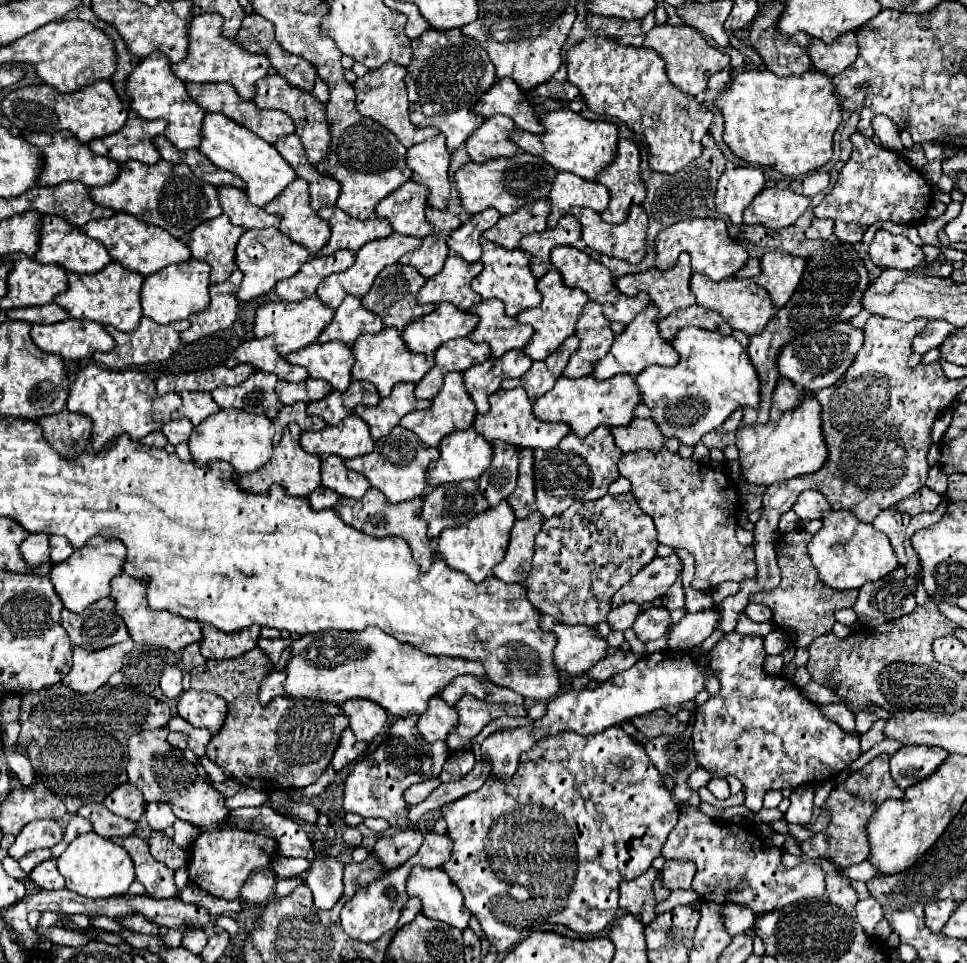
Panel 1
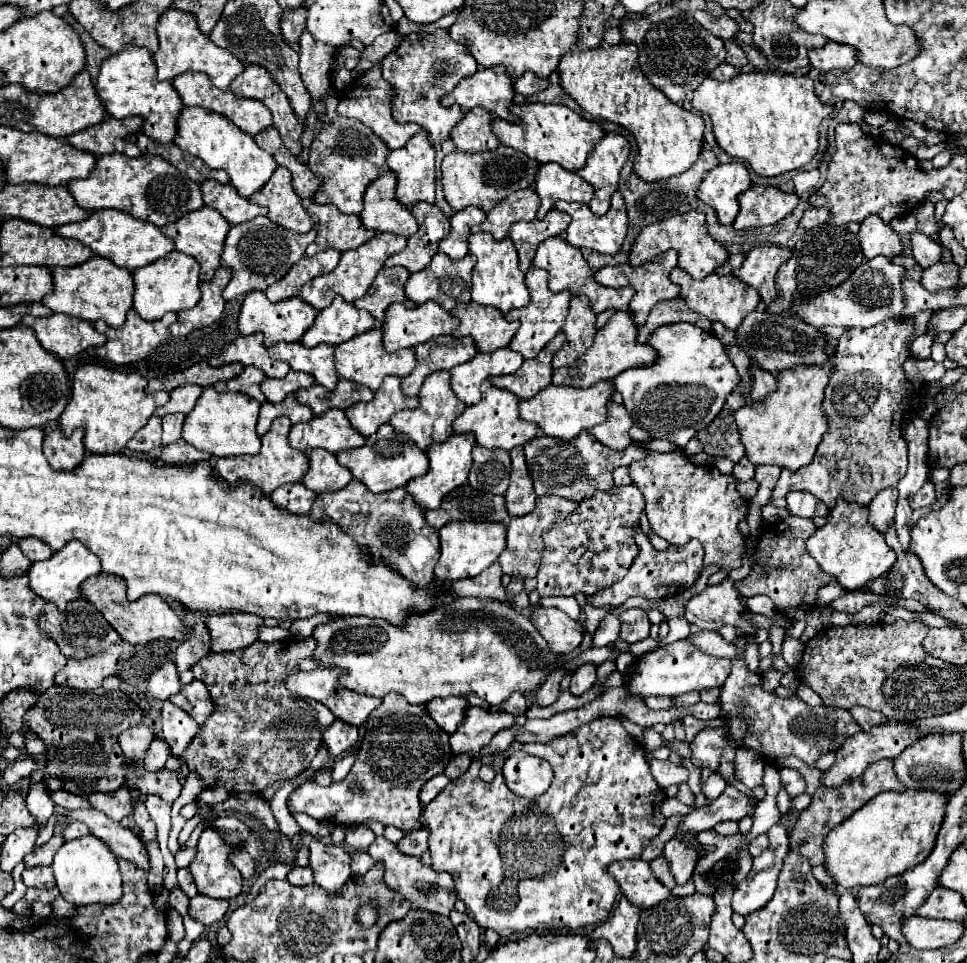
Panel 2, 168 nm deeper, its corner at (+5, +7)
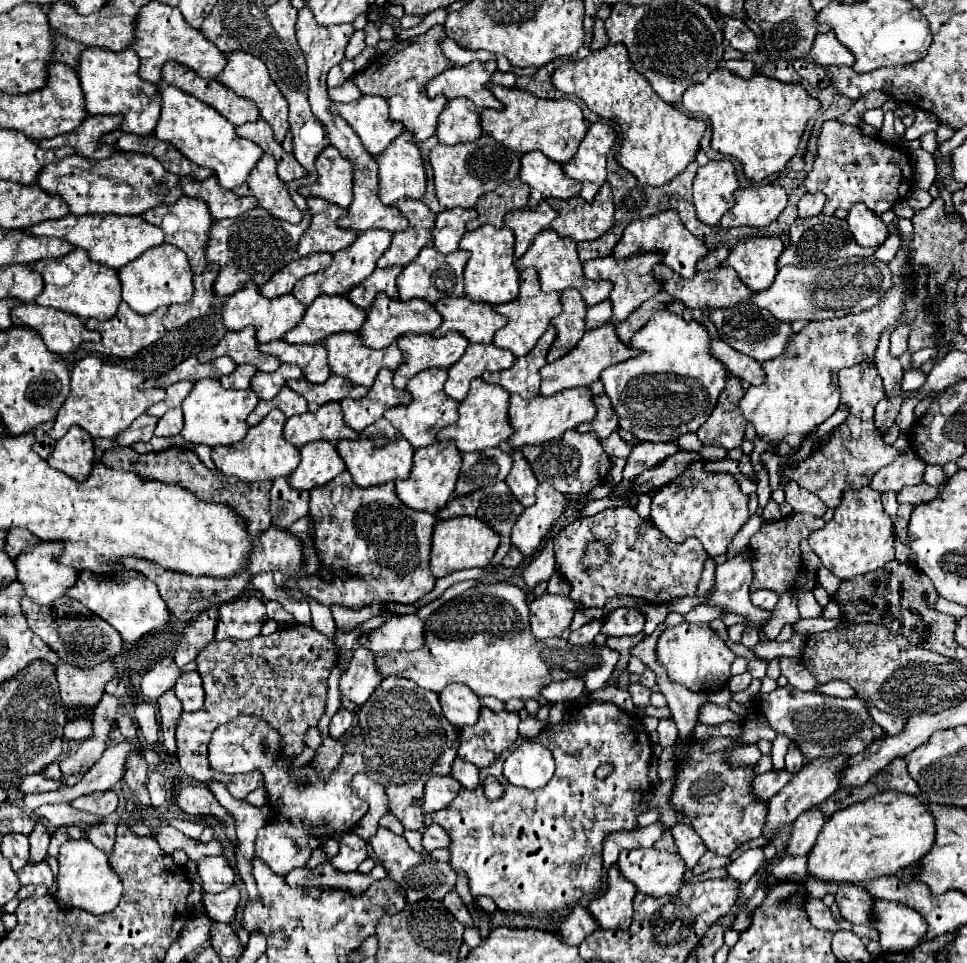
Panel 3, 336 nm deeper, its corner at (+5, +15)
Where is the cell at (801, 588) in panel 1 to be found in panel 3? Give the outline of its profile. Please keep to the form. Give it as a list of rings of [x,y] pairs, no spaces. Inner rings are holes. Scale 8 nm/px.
[[[791,513],[779,521],[763,523],[761,529],[750,539],[750,548],[755,553],[753,559],[753,585],[751,591],[757,589],[771,589],[779,595],[787,593],[789,589],[795,587],[795,579],[803,571],[803,561],[801,561],[801,551],[799,543],[809,535],[813,529],[821,529],[825,521],[821,517],[813,517],[809,513]]]

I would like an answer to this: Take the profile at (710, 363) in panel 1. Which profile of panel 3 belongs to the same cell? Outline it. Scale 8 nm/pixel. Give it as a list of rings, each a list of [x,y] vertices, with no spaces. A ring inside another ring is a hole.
[[[669,311],[655,313],[649,319],[649,325],[639,329],[629,341],[629,347],[637,347],[641,353],[627,359],[625,363],[611,365],[601,373],[605,393],[611,397],[613,409],[619,417],[619,427],[631,431],[639,441],[653,443],[671,443],[689,431],[695,433],[715,409],[719,393],[725,389],[727,383],[727,369],[725,365],[721,365],[721,361],[713,357],[709,341],[711,337],[699,321],[691,319],[687,323],[681,315]]]

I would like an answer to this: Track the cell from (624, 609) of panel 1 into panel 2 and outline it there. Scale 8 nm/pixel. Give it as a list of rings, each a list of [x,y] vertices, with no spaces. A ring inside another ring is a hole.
[[[605,615],[597,627],[597,631],[593,633],[593,647],[605,647],[611,645],[613,641],[617,641],[617,633],[619,633],[619,619],[615,615]]]

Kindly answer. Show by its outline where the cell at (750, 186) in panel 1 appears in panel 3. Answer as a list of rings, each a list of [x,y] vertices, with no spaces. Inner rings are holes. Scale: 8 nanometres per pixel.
[[[727,159],[709,161],[697,169],[693,181],[693,203],[697,217],[707,225],[717,225],[721,217],[735,205],[735,189],[739,189],[735,165]]]

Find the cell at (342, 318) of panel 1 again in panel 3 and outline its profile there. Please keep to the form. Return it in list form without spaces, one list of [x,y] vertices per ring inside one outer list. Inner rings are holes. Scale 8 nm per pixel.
[[[321,295],[313,301],[313,305],[307,307],[299,325],[293,327],[283,339],[287,343],[317,343],[339,331],[357,333],[361,329],[361,325],[365,323],[365,315],[367,315],[367,311],[357,309],[357,305],[353,305],[345,295]]]

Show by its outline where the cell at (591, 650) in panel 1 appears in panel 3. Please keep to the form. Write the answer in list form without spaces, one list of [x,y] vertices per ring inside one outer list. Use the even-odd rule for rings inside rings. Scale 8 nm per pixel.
[[[541,595],[529,603],[531,611],[531,631],[537,639],[561,637],[565,629],[569,629],[575,603],[565,595]]]

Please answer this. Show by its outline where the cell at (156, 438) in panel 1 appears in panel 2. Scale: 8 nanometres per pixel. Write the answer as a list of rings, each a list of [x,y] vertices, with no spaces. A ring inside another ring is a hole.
[[[153,415],[149,419],[149,423],[129,441],[127,447],[135,449],[135,451],[145,451],[145,453],[161,447],[161,419],[157,415]]]

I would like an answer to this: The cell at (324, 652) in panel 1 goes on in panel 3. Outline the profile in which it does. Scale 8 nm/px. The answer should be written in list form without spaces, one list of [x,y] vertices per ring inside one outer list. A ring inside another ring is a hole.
[[[477,585],[447,601],[443,609],[443,613],[439,611],[435,615],[439,623],[425,631],[425,645],[421,649],[397,653],[397,657],[391,653],[375,655],[381,677],[411,677],[419,687],[435,693],[449,683],[463,683],[479,697],[491,695],[501,701],[513,697],[537,699],[549,681],[563,681],[569,677],[581,677],[587,691],[601,689],[609,681],[619,659],[619,653],[607,645],[599,647],[591,643],[579,647],[565,639],[537,641],[527,627],[527,595],[515,585]]]

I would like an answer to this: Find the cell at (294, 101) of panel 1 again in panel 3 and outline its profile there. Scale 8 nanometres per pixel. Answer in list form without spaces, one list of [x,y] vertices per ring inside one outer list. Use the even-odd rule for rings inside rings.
[[[235,51],[235,53],[229,53],[227,57],[227,67],[221,71],[221,75],[217,77],[217,81],[229,89],[233,89],[237,95],[241,97],[249,97],[251,101],[257,103],[259,111],[261,111],[261,117],[273,127],[275,131],[275,139],[279,143],[283,143],[287,131],[289,131],[289,121],[287,121],[287,101],[283,97],[283,93],[277,89],[277,85],[273,83],[265,63],[249,53],[243,53],[243,51]]]

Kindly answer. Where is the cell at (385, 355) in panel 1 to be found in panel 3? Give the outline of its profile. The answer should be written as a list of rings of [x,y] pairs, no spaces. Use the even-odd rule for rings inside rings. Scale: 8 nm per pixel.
[[[333,333],[331,337],[325,339],[325,347],[329,351],[329,367],[335,375],[341,375],[341,377],[347,377],[349,381],[357,383],[357,385],[365,385],[365,387],[371,387],[379,369],[387,367],[391,371],[397,369],[397,365],[401,365],[403,361],[403,353],[401,349],[393,343],[381,351],[375,351],[375,349],[369,349],[363,345],[359,333]]]

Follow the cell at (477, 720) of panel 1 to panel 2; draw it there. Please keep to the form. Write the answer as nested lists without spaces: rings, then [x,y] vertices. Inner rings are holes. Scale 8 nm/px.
[[[469,707],[467,717],[451,735],[451,749],[453,755],[469,755],[475,759],[483,747],[487,747],[495,733],[501,729],[509,729],[515,725],[515,717],[503,711],[485,711],[481,707]]]

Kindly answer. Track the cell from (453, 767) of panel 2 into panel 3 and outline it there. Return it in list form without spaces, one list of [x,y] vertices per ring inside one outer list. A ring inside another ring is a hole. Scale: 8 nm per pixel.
[[[457,757],[453,761],[453,769],[451,769],[451,775],[467,789],[475,789],[477,783],[479,783],[479,769],[475,765],[469,765],[469,761]]]

